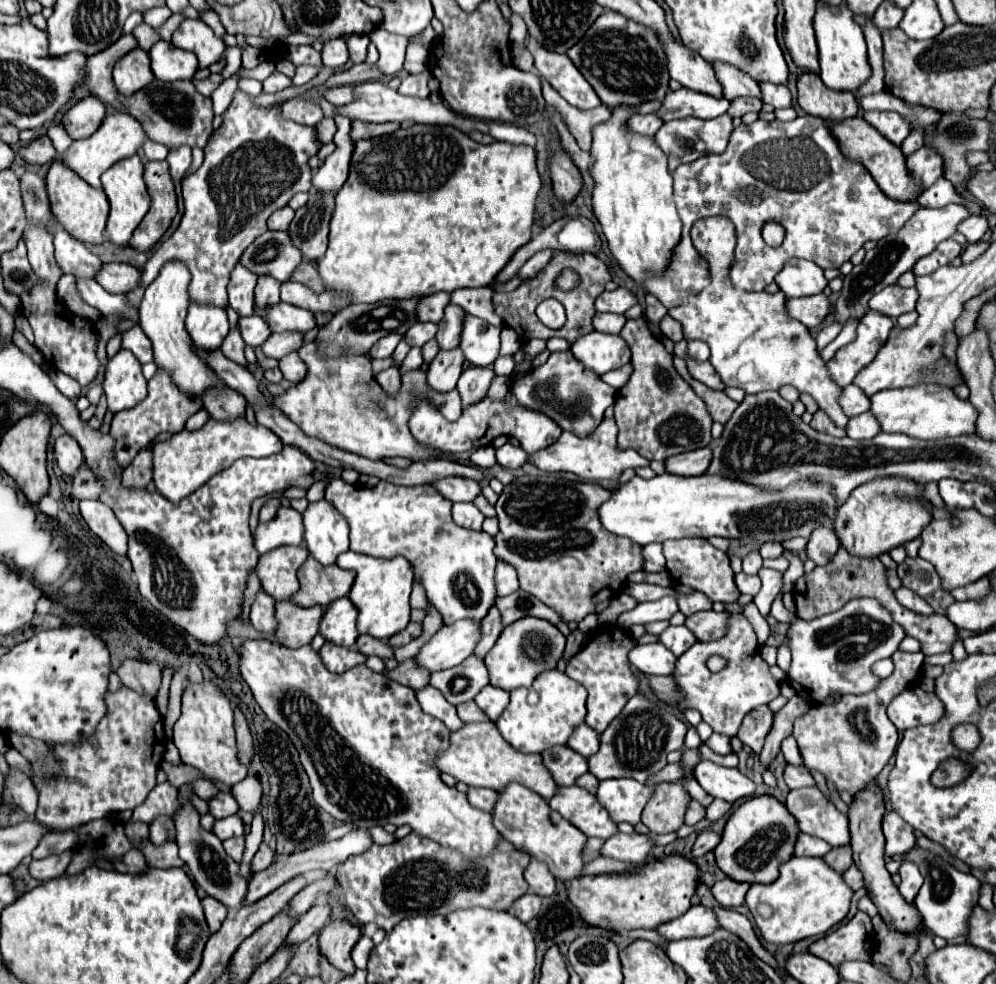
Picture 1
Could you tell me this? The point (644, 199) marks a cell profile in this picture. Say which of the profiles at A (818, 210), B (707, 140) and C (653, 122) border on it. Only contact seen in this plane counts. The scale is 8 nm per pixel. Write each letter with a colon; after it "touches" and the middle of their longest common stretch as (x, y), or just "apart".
A: touches (680, 232)
B: touches (664, 154)
C: touches (636, 132)

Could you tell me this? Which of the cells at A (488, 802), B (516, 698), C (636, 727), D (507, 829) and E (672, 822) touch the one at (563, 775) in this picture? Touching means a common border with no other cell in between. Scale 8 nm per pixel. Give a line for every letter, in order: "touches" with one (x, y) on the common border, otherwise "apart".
A: apart
B: touches (553, 746)
C: touches (587, 764)
D: apart
E: apart

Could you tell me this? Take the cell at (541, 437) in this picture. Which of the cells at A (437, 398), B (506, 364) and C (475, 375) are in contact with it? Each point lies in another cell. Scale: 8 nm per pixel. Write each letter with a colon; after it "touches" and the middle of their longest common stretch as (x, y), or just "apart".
A: touches (459, 416)
B: apart
C: touches (476, 402)

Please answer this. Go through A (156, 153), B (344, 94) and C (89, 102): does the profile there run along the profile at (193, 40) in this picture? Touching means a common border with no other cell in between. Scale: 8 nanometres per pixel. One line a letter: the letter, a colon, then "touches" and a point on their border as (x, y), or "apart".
A: apart
B: apart
C: apart

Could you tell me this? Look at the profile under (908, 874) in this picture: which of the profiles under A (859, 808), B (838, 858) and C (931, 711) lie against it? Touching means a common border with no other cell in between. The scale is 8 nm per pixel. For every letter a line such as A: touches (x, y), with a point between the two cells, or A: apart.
A: touches (903, 897)
B: apart
C: apart

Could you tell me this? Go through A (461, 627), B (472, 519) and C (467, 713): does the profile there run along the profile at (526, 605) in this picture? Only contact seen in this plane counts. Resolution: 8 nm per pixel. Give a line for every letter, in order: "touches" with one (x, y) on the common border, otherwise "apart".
A: apart
B: apart
C: apart

